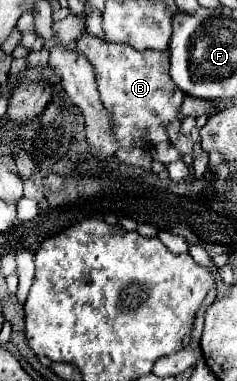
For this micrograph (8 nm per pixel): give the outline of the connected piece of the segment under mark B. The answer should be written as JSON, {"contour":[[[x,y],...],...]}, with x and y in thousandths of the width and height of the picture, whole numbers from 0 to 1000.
{"contour":[[[346,89],[321,131],[354,142],[405,189],[422,262],[473,299],[489,325],[489,362],[515,388],[557,388],[582,341],[624,341],[624,378],[709,373],[692,325],[709,315],[768,315],[759,278],[776,241],[743,231],[709,194],[709,136],[582,136],[540,115],[439,115],[380,89]]]}

